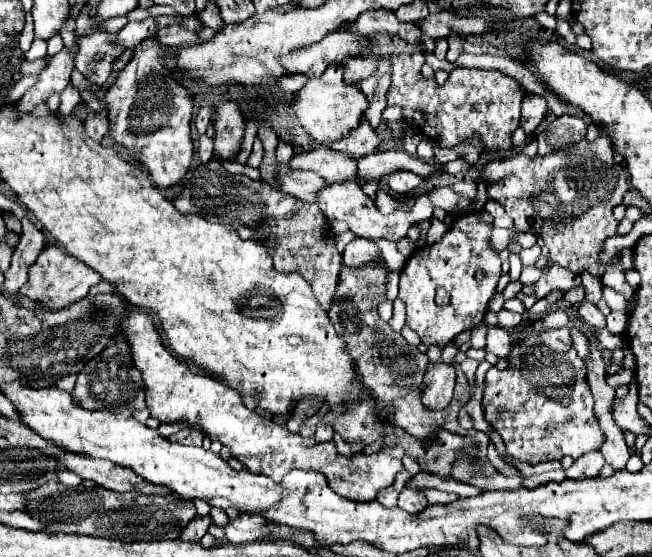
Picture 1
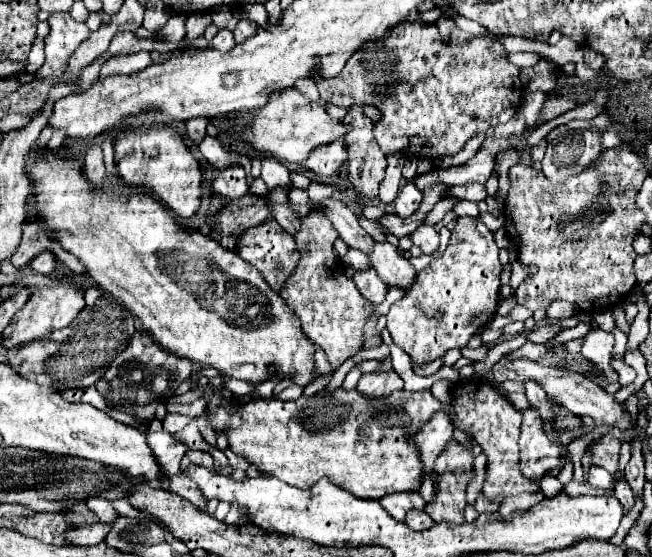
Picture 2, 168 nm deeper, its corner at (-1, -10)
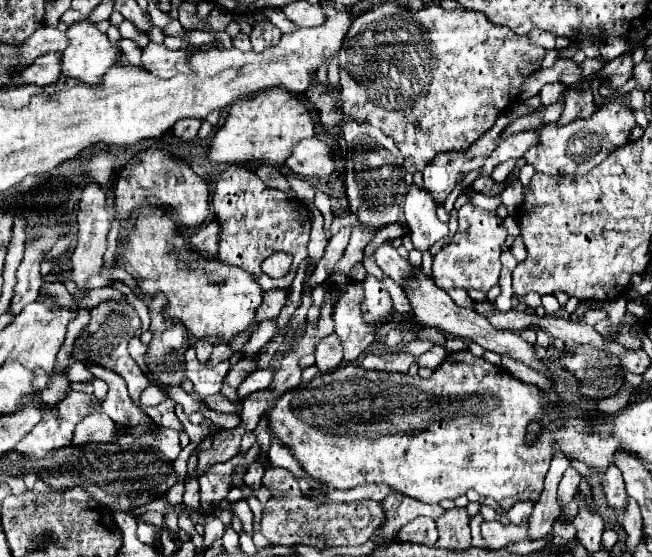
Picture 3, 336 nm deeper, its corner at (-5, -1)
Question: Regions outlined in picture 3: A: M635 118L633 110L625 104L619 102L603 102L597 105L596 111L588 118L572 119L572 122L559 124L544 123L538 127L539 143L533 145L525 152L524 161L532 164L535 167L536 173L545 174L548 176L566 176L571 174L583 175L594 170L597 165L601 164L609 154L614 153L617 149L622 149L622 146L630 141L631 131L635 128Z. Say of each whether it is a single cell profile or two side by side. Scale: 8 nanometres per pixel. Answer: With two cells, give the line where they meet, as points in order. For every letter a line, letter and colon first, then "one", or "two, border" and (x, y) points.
A: one

